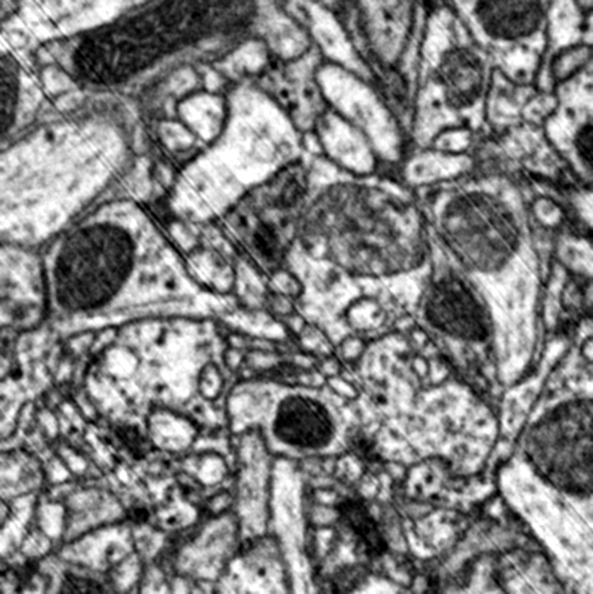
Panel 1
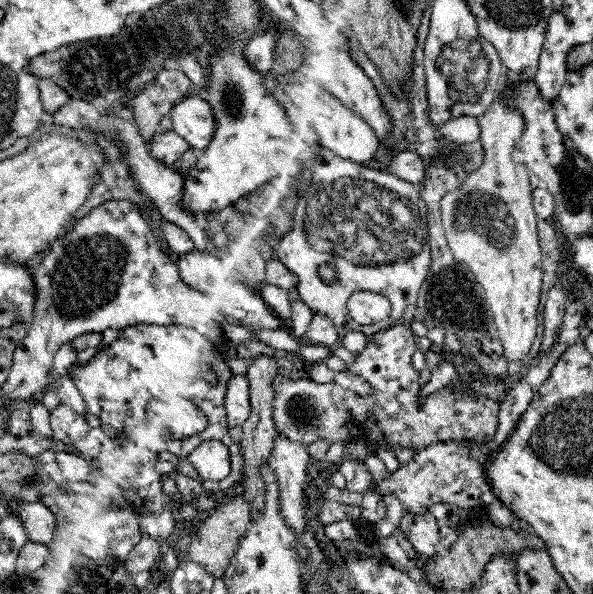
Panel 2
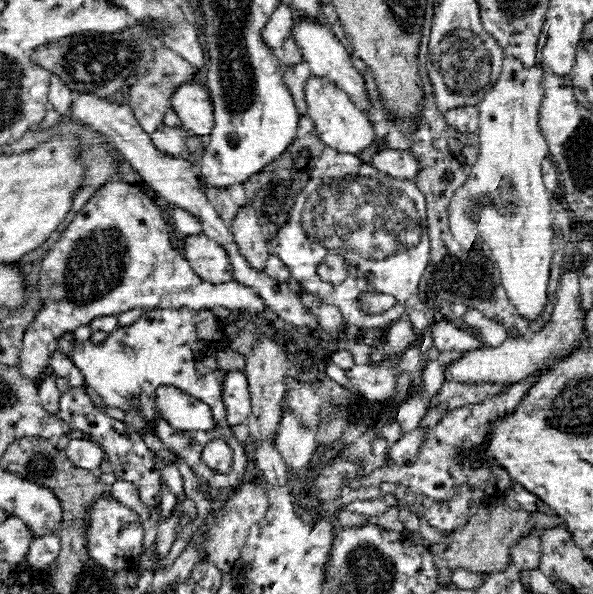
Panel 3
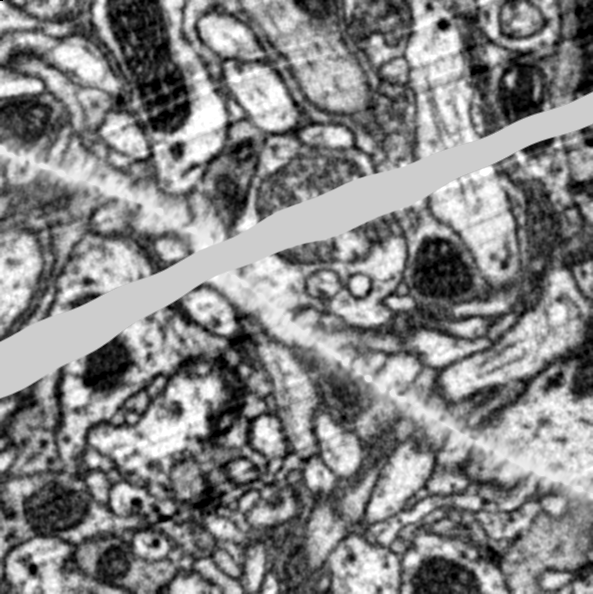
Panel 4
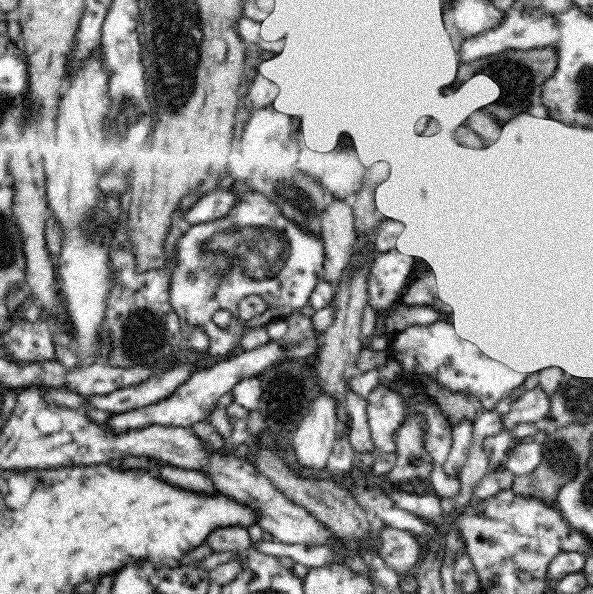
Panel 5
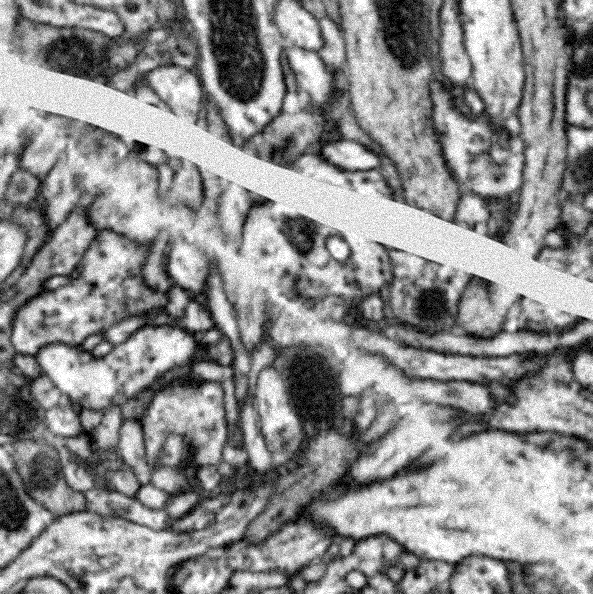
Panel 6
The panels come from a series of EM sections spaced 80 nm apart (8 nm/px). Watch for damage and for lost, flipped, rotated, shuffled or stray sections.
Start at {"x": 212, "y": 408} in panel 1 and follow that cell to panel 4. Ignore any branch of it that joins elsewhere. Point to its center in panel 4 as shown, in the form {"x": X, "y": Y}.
{"x": 198, "y": 405}

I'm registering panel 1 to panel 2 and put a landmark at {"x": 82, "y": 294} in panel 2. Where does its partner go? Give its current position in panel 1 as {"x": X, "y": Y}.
{"x": 85, "y": 288}

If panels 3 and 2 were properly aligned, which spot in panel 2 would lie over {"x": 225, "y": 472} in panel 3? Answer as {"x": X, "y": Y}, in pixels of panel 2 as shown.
{"x": 219, "y": 474}

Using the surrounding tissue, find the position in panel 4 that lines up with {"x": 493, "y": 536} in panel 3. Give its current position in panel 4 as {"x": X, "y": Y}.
{"x": 557, "y": 530}

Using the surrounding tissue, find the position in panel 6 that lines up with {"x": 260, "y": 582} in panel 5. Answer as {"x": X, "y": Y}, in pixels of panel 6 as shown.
{"x": 347, "y": 586}

